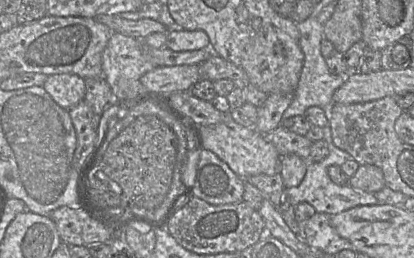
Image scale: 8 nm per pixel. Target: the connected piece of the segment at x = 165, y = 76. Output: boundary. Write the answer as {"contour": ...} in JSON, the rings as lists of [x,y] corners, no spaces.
{"contour":[[[199,65],[157,67],[145,73],[140,78],[141,84],[146,88],[146,91],[142,93],[151,93],[158,95],[189,91],[200,80],[201,78],[199,73]]]}

